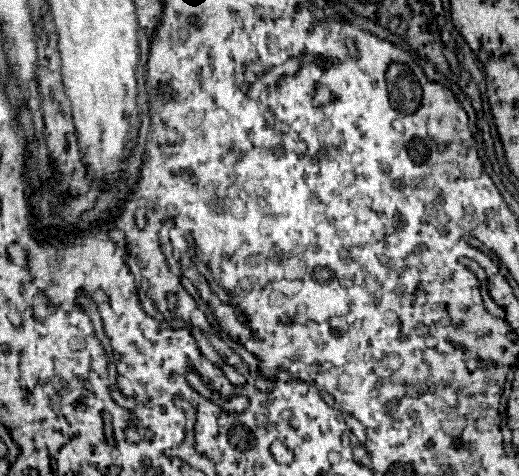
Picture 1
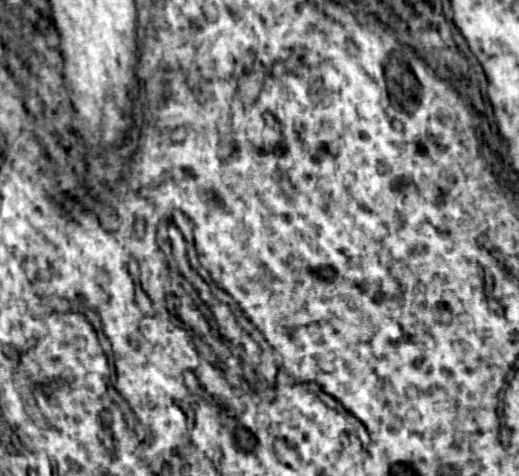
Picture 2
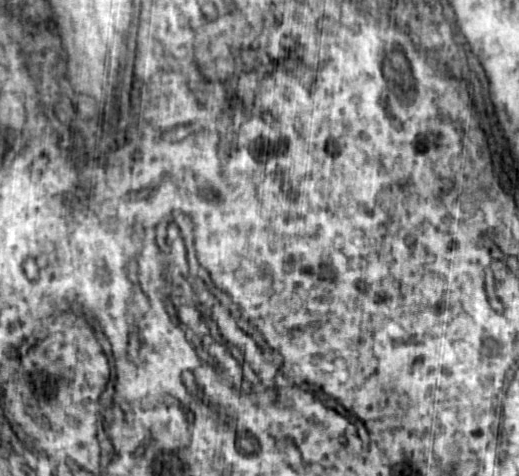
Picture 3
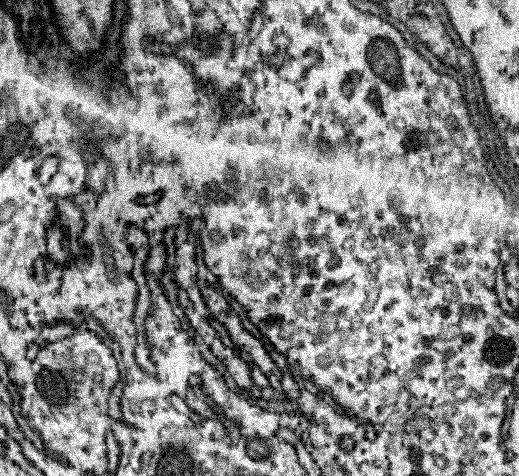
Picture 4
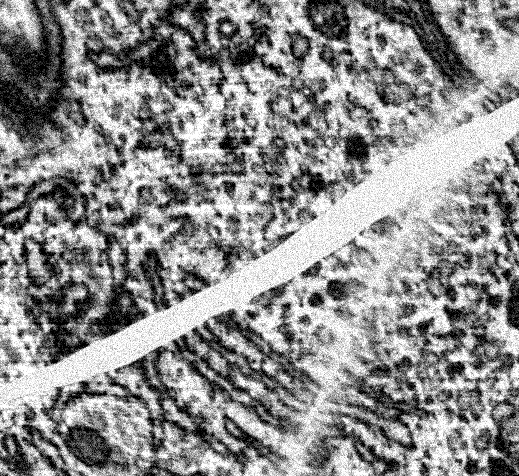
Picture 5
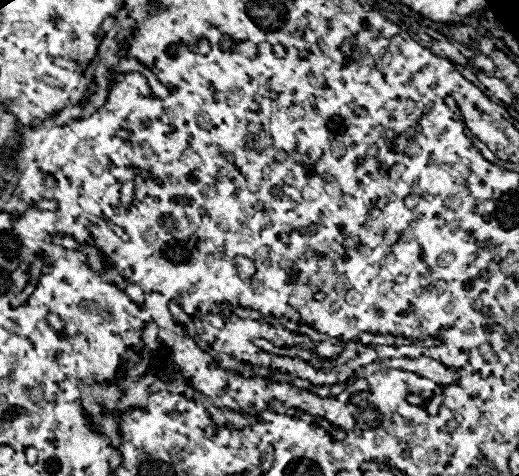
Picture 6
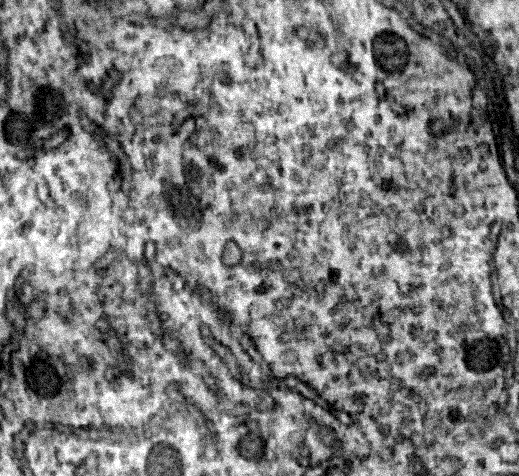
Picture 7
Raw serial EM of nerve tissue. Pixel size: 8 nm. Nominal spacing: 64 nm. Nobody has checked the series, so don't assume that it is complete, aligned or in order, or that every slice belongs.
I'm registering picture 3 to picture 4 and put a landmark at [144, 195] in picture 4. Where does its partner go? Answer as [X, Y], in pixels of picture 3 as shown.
[135, 192]

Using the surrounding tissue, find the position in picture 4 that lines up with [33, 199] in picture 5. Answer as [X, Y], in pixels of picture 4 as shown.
[66, 148]

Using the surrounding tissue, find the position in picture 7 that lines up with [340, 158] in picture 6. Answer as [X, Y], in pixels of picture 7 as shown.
[371, 216]

